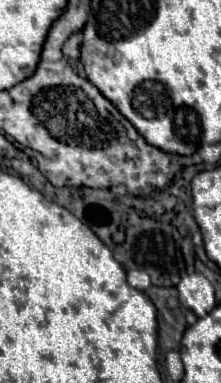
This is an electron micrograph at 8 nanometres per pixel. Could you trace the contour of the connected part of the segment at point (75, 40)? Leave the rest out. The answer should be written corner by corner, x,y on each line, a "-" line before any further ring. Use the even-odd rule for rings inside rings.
76,32
68,38
68,42
64,44
64,56
66,58
80,58
80,44
82,44
82,32

